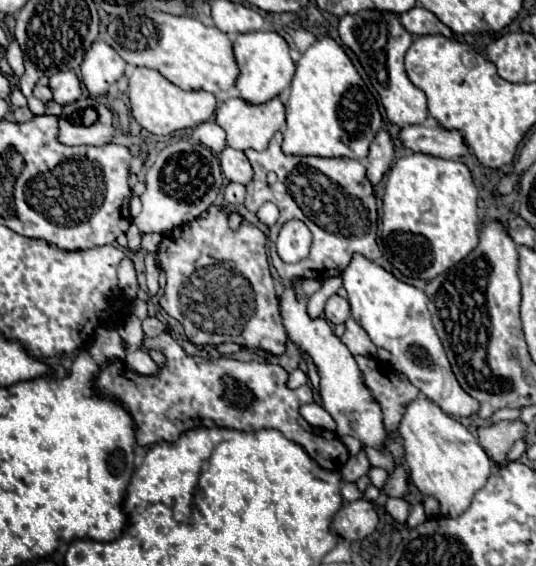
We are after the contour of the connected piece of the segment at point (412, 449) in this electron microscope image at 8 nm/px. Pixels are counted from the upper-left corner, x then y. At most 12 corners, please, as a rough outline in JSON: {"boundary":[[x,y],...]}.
{"boundary":[[420,396],[398,433],[411,479],[462,514],[490,476],[472,432]]}

